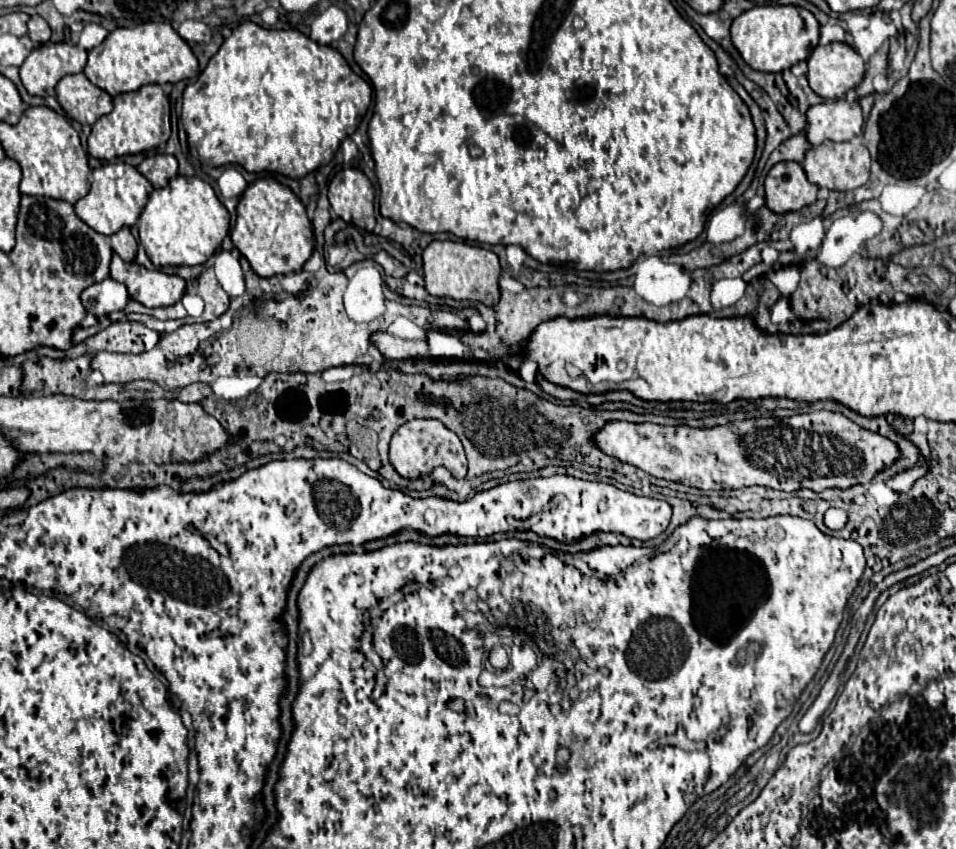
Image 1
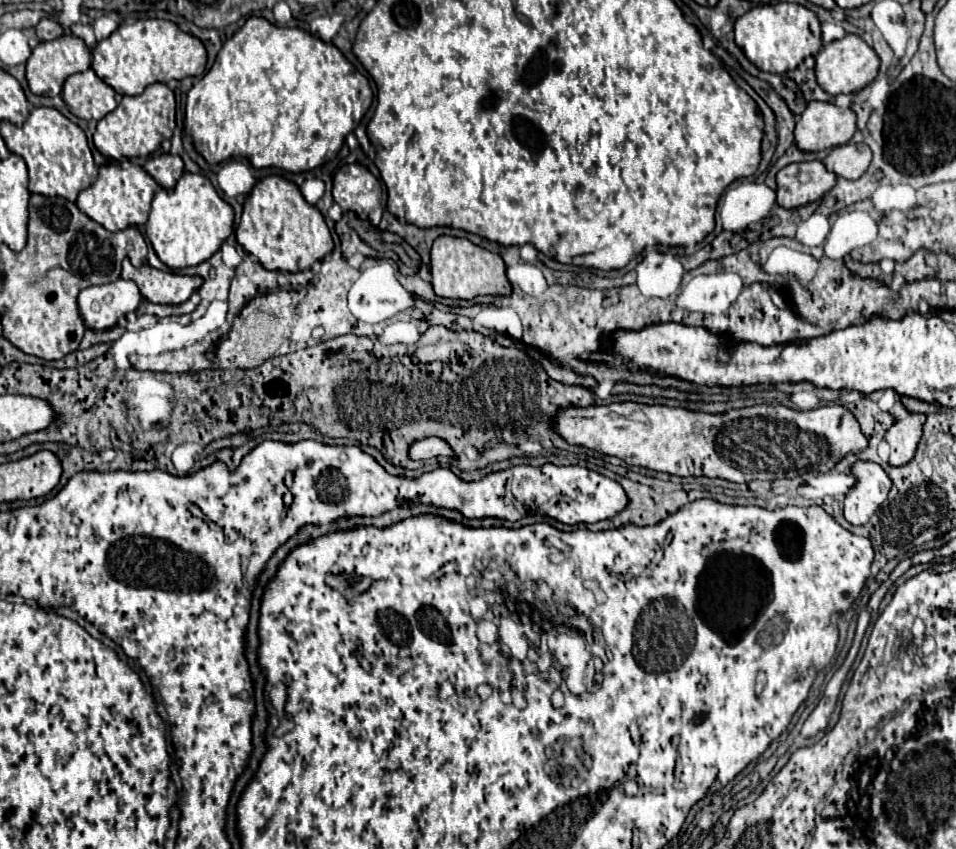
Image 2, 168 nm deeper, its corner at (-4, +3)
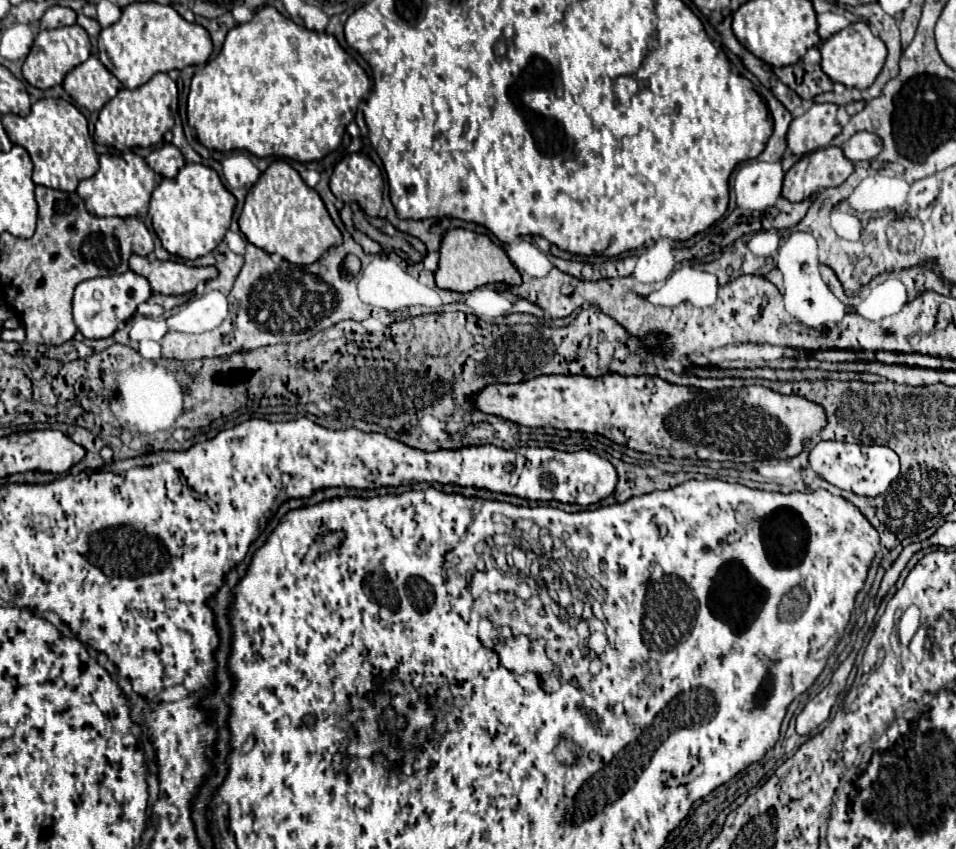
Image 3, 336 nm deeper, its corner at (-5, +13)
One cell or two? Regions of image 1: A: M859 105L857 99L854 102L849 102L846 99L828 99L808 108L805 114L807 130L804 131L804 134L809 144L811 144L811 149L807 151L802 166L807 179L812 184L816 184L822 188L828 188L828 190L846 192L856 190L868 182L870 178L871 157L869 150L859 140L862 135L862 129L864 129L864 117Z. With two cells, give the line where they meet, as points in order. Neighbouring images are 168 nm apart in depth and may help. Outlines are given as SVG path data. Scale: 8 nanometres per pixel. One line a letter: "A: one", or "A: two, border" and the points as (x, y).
A: two, border (858, 139), (846, 141), (827, 139), (811, 147)

